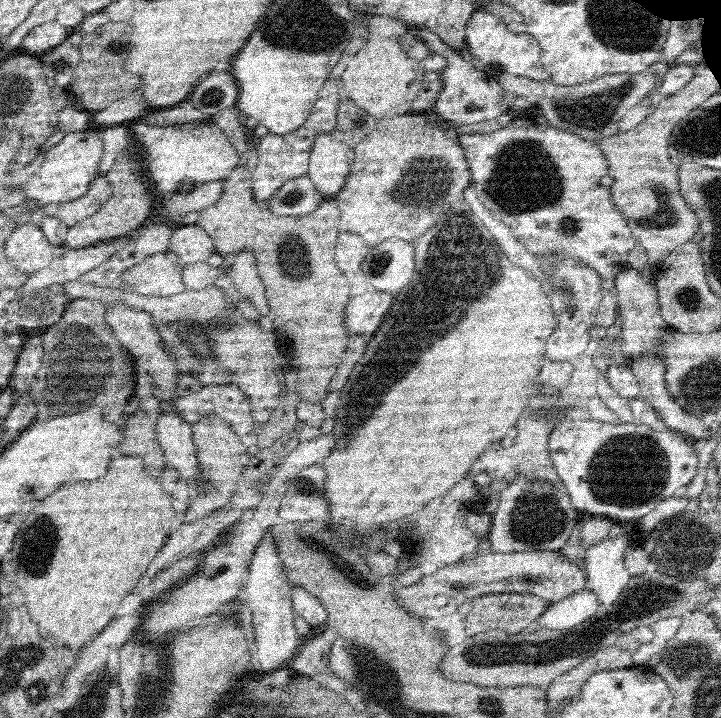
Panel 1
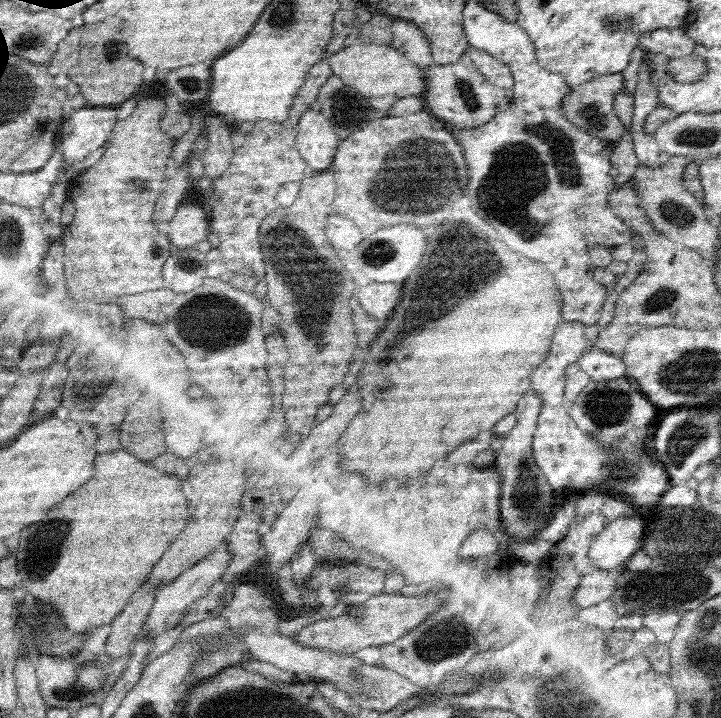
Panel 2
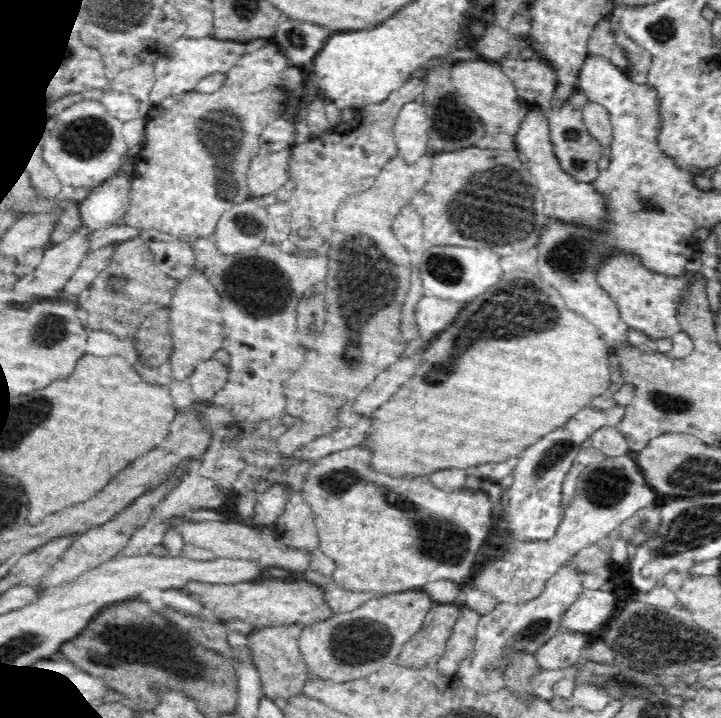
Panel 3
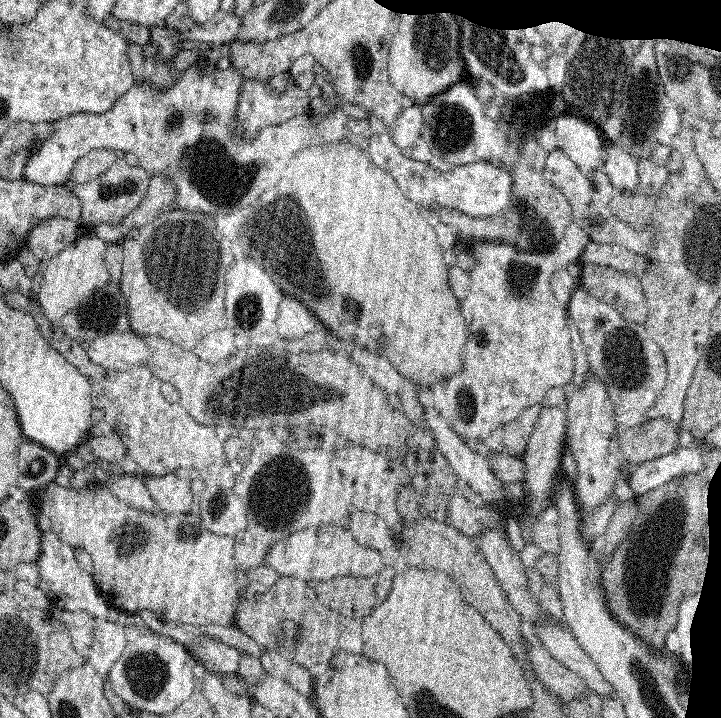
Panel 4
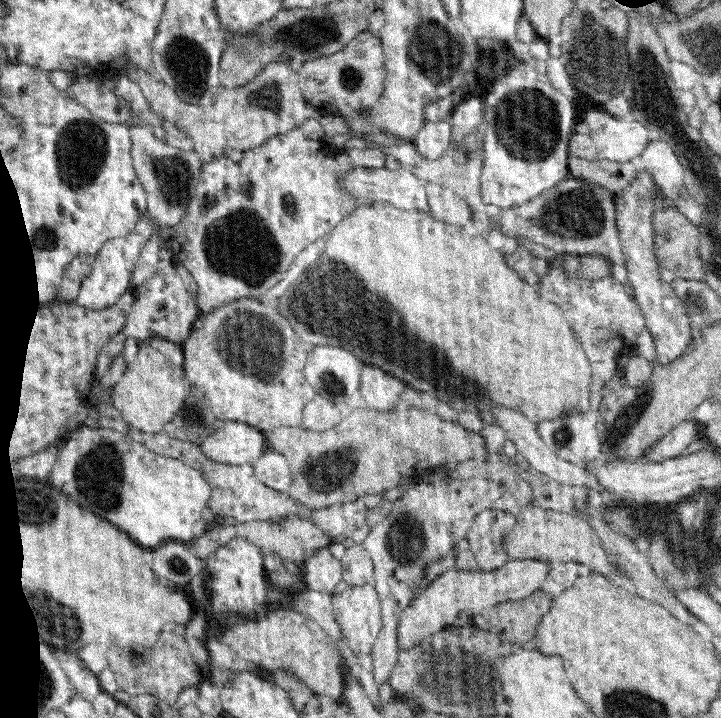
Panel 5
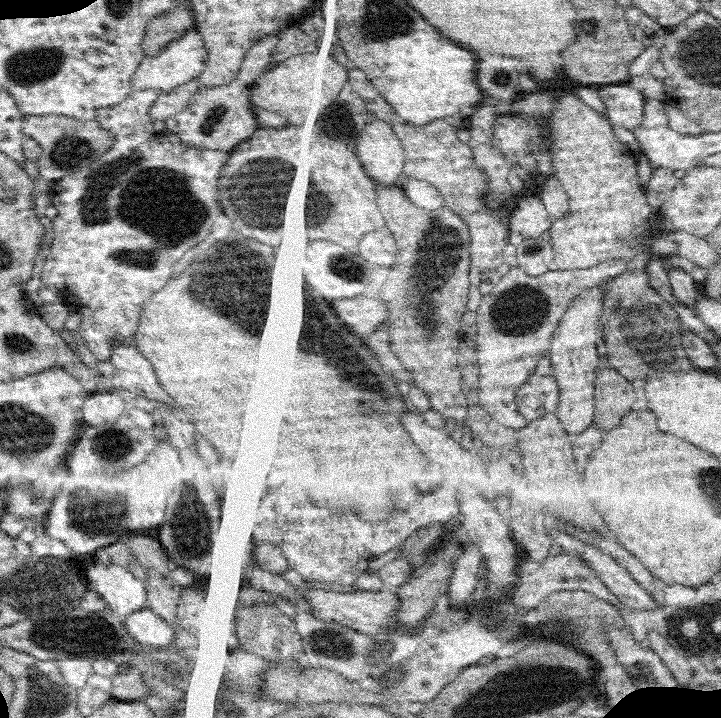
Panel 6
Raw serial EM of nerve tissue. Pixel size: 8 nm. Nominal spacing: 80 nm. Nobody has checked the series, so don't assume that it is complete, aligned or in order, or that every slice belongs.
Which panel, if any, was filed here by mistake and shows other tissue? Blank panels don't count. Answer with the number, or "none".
none

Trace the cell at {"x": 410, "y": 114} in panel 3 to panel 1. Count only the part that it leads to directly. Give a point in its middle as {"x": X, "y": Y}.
{"x": 328, "y": 169}

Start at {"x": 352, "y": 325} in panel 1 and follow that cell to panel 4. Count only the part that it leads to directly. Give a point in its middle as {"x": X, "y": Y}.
{"x": 294, "y": 317}

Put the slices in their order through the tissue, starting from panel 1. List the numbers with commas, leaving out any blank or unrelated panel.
1, 5, 6, 2, 4, 3

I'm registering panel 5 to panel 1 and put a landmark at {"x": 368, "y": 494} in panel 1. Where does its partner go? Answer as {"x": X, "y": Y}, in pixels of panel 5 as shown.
{"x": 565, "y": 383}

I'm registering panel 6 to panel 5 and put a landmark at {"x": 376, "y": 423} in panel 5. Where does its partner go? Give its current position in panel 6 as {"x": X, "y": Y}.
{"x": 404, "y": 306}

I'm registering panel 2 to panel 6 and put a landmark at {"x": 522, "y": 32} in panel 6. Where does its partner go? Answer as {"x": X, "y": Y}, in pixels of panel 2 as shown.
{"x": 171, "y": 45}

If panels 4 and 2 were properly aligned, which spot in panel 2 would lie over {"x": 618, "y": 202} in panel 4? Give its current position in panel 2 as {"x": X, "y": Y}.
{"x": 574, "y": 587}

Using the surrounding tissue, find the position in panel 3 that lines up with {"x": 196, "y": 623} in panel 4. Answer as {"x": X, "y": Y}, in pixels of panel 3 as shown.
{"x": 134, "y": 192}

